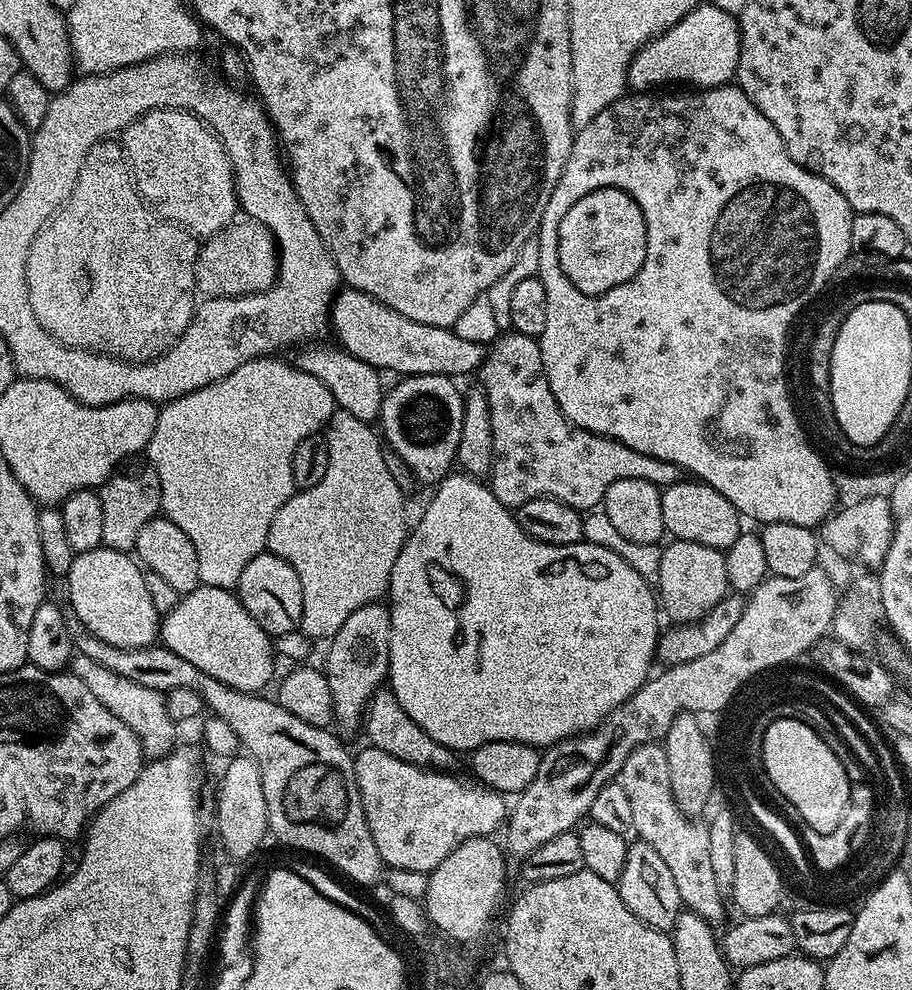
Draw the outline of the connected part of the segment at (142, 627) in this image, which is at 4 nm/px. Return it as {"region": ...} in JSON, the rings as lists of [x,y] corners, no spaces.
{"region":[[[103,546],[89,552],[75,553],[66,583],[68,600],[72,603],[71,615],[78,617],[89,632],[102,638],[102,642],[110,642],[110,646],[119,648],[146,648],[157,643],[162,617],[154,610],[154,602],[150,602],[150,590],[146,590],[141,565],[129,553]]]}

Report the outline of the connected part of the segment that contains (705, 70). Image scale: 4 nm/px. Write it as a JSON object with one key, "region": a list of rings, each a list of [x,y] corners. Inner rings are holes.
{"region":[[[701,2],[660,36],[641,44],[628,67],[627,87],[637,93],[661,86],[687,86],[692,90],[721,88],[735,77],[739,53],[737,17],[710,2]]]}

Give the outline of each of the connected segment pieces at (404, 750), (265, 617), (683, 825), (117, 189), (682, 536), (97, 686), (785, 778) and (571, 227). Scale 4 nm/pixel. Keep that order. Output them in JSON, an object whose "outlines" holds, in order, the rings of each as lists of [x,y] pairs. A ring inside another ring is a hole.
{"outlines":[[[[381,686],[370,698],[367,711],[362,721],[362,731],[368,735],[367,743],[378,750],[386,750],[386,754],[394,754],[394,758],[402,758],[402,762],[410,762],[419,768],[434,768],[437,770],[455,769],[457,753],[442,742],[430,738],[406,710],[398,702],[391,687]]],[[[267,550],[259,552],[250,566],[242,570],[242,578],[236,583],[235,591],[242,606],[270,637],[275,638],[299,629],[302,618],[302,582],[298,582],[298,574],[294,574],[291,566],[274,553]]],[[[663,743],[643,744],[630,750],[630,758],[622,762],[618,783],[630,801],[631,831],[637,832],[639,843],[650,846],[658,858],[666,862],[678,886],[680,903],[685,909],[707,924],[719,926],[724,920],[725,893],[721,892],[714,879],[714,869],[710,862],[710,834],[703,819],[685,814],[670,790],[670,766],[666,766],[666,750]]],[[[104,142],[95,144],[90,150],[90,154],[86,154],[86,162],[78,174],[78,182],[71,195],[53,216],[52,228],[48,227],[43,235],[36,236],[35,248],[32,248],[31,256],[26,258],[26,286],[30,298],[30,310],[34,310],[34,318],[38,318],[41,326],[59,344],[64,344],[67,348],[84,348],[88,352],[101,352],[105,356],[115,356],[117,360],[129,362],[157,360],[159,356],[165,355],[178,343],[190,322],[198,240],[196,242],[186,226],[172,226],[172,222],[158,222],[152,214],[148,214],[144,210],[140,182],[136,176],[134,162],[130,160],[130,154],[119,142],[113,143],[112,148],[107,148],[108,146]]],[[[684,478],[675,484],[667,485],[661,491],[662,522],[664,531],[669,537],[686,542],[702,542],[702,546],[710,546],[727,550],[742,531],[742,517],[736,507],[718,490],[708,484],[701,484],[692,478]]],[[[79,654],[73,655],[70,671],[73,676],[86,682],[90,694],[94,694],[94,698],[98,698],[98,702],[102,702],[102,706],[114,714],[114,718],[126,722],[126,726],[134,730],[149,761],[169,756],[173,748],[177,747],[178,724],[172,720],[167,710],[165,693],[149,690],[147,686],[138,686],[138,682],[130,682],[130,678],[122,678],[122,674],[114,674],[114,670],[106,670],[106,666],[98,666],[98,662]]],[[[773,719],[761,742],[761,760],[770,782],[791,802],[797,817],[819,832],[832,832],[846,814],[853,781],[814,728],[800,719]]],[[[616,188],[584,195],[560,219],[559,266],[584,296],[600,296],[625,284],[641,269],[646,254],[645,218],[639,204]]]]}

